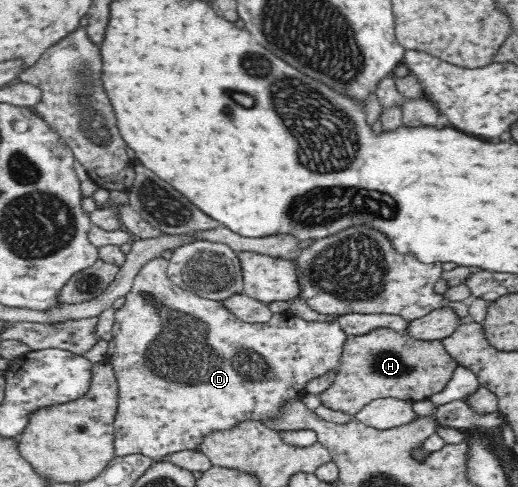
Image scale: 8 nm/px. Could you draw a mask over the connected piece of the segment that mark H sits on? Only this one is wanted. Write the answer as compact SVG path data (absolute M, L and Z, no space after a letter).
M388 327L372 329L363 335L348 336L343 347L341 367L328 389L320 393L321 404L355 416L374 399L395 397L412 402L441 393L449 383L458 361L443 347L441 340L415 339Z

